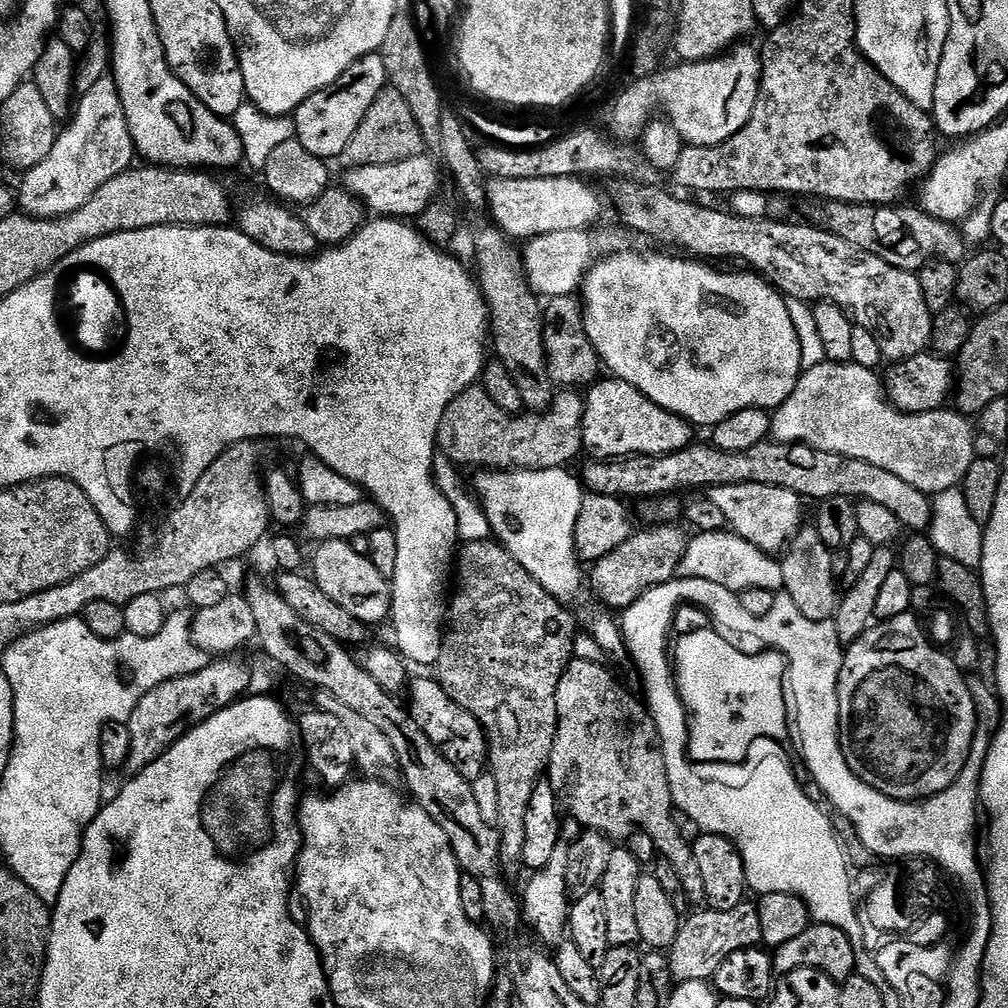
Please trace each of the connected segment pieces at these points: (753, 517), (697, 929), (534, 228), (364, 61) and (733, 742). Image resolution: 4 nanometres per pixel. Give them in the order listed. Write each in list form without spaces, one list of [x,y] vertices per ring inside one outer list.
[[[735,484],[711,489],[710,495],[714,506],[726,514],[727,527],[766,553],[783,553],[796,533],[801,531],[800,519],[804,516],[805,505],[796,492],[765,484]]]
[[[745,902],[734,910],[721,912],[703,911],[694,913],[689,920],[687,917],[681,923],[678,938],[667,953],[668,968],[672,971],[673,981],[681,984],[695,980],[711,981],[726,957],[739,948],[755,948],[762,941],[760,909],[755,903]]]
[[[575,176],[566,178],[510,178],[509,180],[487,181],[488,194],[486,208],[492,211],[491,223],[503,230],[516,242],[527,242],[535,236],[554,234],[558,230],[578,230],[579,232],[591,229],[592,224],[600,216],[600,196],[591,188],[591,183]]]
[[[379,54],[363,56],[338,78],[338,82],[310,94],[310,98],[296,108],[296,139],[322,161],[332,162],[335,156],[336,159],[343,157],[350,138],[354,138],[354,130],[358,130],[362,118],[366,118],[366,110],[374,106],[374,98],[386,87],[389,82],[382,58]]]
[[[704,628],[701,632],[673,634],[662,647],[662,663],[666,666],[666,682],[670,684],[669,698],[678,708],[681,722],[682,750],[692,746],[696,758],[704,760],[736,760],[746,752],[748,742],[758,734],[782,734],[784,726],[792,725],[787,705],[791,669],[789,659],[770,641],[759,634],[737,631],[737,628]]]

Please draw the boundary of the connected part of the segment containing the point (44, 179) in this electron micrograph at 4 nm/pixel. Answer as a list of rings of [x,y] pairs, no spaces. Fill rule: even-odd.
[[[111,75],[103,76],[79,97],[74,113],[57,135],[50,154],[38,165],[23,173],[24,181],[21,182],[20,188],[18,187],[19,207],[27,215],[37,216],[39,220],[52,220],[56,216],[70,214],[86,206],[86,202],[90,202],[92,195],[102,186],[106,186],[110,178],[118,178],[118,174],[133,167],[132,156],[134,157],[134,145],[126,122],[122,98],[118,94],[118,86]]]

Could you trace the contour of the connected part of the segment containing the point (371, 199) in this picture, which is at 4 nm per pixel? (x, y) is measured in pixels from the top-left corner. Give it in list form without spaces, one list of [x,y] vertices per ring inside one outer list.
[[[425,154],[422,156],[415,156],[414,158],[406,158],[406,162],[390,162],[390,166],[362,166],[361,168],[349,168],[349,169],[347,169],[347,171],[345,171],[343,173],[345,175],[344,181],[342,181],[343,187],[346,189],[346,191],[348,191],[349,194],[351,194],[354,197],[357,197],[359,199],[360,203],[364,205],[365,209],[367,209],[367,211],[369,213],[375,214],[377,217],[380,217],[380,218],[415,218],[415,217],[418,217],[422,214],[422,210],[426,210],[426,206],[430,206],[431,204],[434,203],[434,201],[437,199],[436,191],[438,191],[440,188],[440,172],[441,172],[441,169],[438,167],[438,164],[437,164],[438,169],[436,169],[436,164],[434,161],[431,160],[430,156],[431,155]]]

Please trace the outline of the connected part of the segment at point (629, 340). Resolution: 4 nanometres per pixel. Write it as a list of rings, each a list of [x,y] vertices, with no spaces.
[[[618,250],[607,258],[597,259],[596,263],[588,269],[588,275],[585,276],[582,283],[582,293],[584,292],[584,301],[582,301],[582,307],[584,309],[584,325],[586,326],[586,334],[590,338],[590,342],[594,342],[594,350],[599,354],[603,367],[608,368],[613,377],[622,382],[630,382],[630,386],[634,386],[640,391],[643,396],[650,398],[650,402],[654,402],[658,406],[662,406],[666,410],[670,410],[674,414],[678,414],[684,420],[688,421],[693,426],[699,426],[699,424],[708,424],[707,426],[715,426],[722,423],[726,418],[730,418],[730,414],[738,414],[738,410],[746,410],[747,408],[762,408],[765,410],[775,410],[780,408],[786,402],[786,398],[790,398],[790,394],[794,394],[794,386],[796,381],[800,378],[800,373],[805,367],[806,361],[804,361],[804,348],[800,345],[800,332],[796,329],[796,324],[792,321],[792,312],[788,309],[789,301],[785,299],[781,293],[777,292],[763,276],[757,274],[752,270],[740,270],[744,272],[715,272],[715,267],[709,266],[704,262],[697,262],[692,258],[680,258],[684,260],[675,260],[672,256],[639,256],[638,253],[632,252],[633,250]]]

